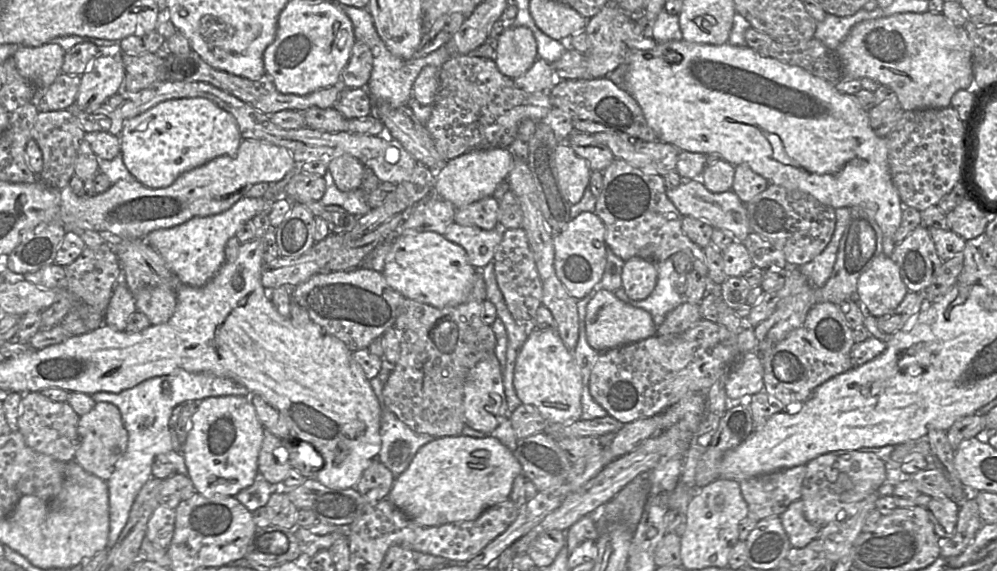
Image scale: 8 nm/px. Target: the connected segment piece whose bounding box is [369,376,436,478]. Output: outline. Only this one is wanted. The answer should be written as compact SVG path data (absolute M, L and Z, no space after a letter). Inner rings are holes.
M378 376L372 378L370 385L375 392L381 409L381 450L378 460L398 477L407 469L420 447L436 437L427 433L413 431L385 405L384 384Z

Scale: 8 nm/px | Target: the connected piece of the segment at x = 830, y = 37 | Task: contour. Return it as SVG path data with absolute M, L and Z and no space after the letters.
M863 8L854 15L847 17L827 14L822 22L817 23L814 37L820 40L830 50L836 51L855 25L863 21L885 18L891 15L885 16L883 9L865 12Z

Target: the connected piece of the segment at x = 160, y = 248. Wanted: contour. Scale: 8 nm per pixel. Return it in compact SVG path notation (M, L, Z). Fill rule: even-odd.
M296 164L281 180L269 183L269 188L263 197L243 196L229 209L221 213L203 217L196 216L172 228L154 230L145 237L145 241L161 255L181 283L201 287L213 278L226 262L226 242L235 236L241 225L257 214L260 206L266 200L283 196L285 186L298 172L300 172L300 165Z

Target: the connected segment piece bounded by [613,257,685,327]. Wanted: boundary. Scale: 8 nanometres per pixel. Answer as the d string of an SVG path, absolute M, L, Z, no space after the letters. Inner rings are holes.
M669 257L660 263L654 263L657 268L657 283L652 293L644 300L630 299L623 287L613 293L626 304L647 311L656 327L660 326L666 315L685 302L684 296L676 291L676 281L680 274L675 270L672 258Z

